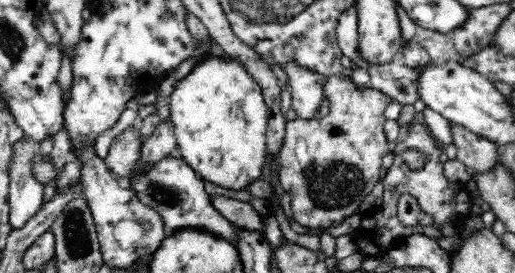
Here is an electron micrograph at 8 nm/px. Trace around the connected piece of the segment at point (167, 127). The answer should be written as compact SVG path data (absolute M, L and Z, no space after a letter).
M166 117L162 119L150 137L143 141L141 149L142 161L146 166L152 166L164 156L170 156L170 151L176 149L176 138L174 137L173 123Z

